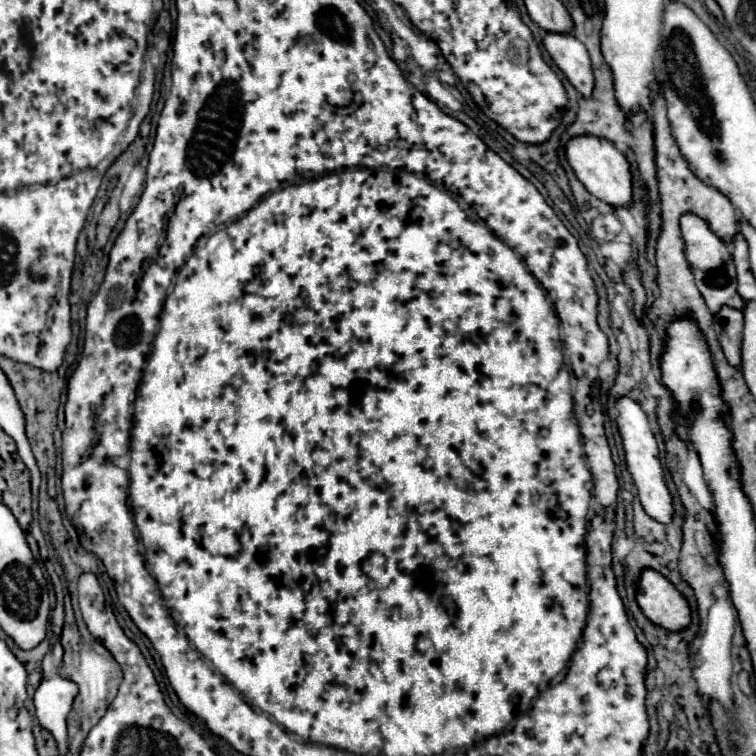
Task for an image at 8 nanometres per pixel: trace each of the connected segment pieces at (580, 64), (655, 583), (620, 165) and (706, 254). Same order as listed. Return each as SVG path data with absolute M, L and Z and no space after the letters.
M548 33L544 39L544 47L554 63L568 77L568 81L576 87L576 91L582 97L590 97L594 91L594 73L586 47L576 41L574 35L558 33Z
M642 571L636 601L652 623L668 631L682 631L692 621L686 597L658 571Z
M576 137L566 147L566 157L580 183L598 199L606 201L614 209L630 209L632 205L632 173L628 159L610 143L598 137Z
M684 215L680 225L682 225L684 241L686 241L686 257L696 277L696 287L700 289L708 309L712 313L718 313L726 305L726 307L742 311L746 303L736 291L736 269L734 269L734 261L728 247L708 229L708 223L696 215Z

